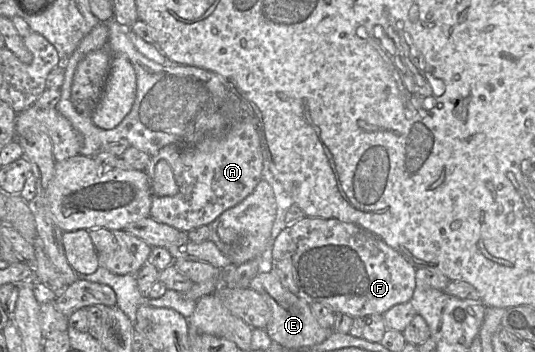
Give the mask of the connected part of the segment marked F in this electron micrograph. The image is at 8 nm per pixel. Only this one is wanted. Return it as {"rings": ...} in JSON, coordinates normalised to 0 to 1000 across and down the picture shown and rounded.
{"rings":[[[576,614],[536,639],[512,679],[508,773],[516,776],[529,813],[578,866],[600,861],[622,886],[658,903],[716,895],[736,866],[766,858],[779,813],[778,759],[699,665],[632,622]]]}

